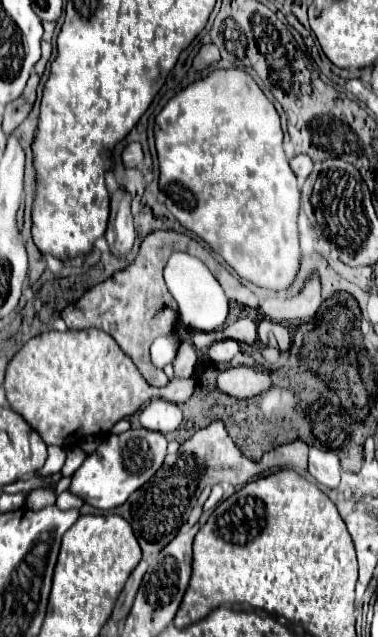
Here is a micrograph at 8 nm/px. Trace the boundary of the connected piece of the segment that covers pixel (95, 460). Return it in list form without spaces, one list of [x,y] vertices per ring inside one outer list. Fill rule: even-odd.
[[[130,429],[122,435],[108,435],[98,449],[80,465],[80,469],[72,475],[68,491],[72,495],[78,495],[84,503],[96,507],[96,509],[114,509],[122,505],[130,493],[140,489],[148,479],[154,477],[154,473],[162,467],[166,457],[166,437],[156,431],[148,429]],[[124,447],[126,447],[126,459],[124,459]]]

